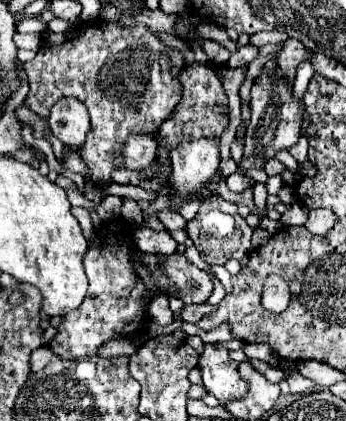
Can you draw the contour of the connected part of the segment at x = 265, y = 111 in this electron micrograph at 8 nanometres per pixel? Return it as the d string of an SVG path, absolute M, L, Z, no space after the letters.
M261 75L259 81L251 89L251 123L247 127L245 135L245 149L241 167L227 177L227 187L235 193L241 193L245 189L253 189L255 181L251 177L245 177L247 169L263 169L265 161L273 159L277 151L291 149L299 135L301 135L301 105L293 99L291 87L285 85L285 81L275 75Z

